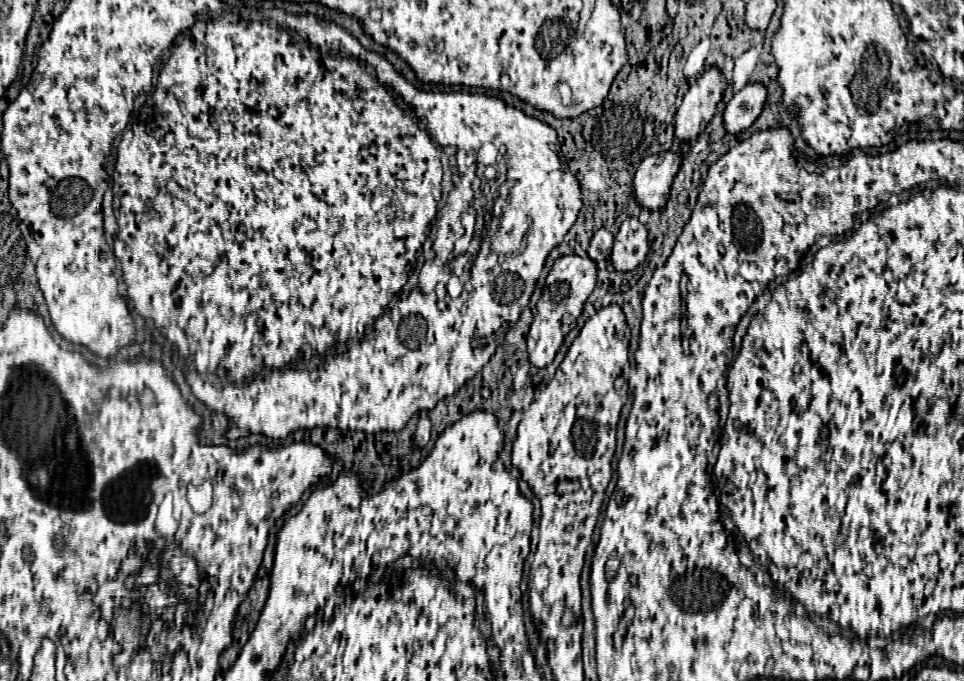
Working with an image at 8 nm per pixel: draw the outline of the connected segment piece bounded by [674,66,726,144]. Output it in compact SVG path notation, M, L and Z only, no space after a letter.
M716 66L706 70L696 84L690 86L674 116L674 138L680 144L692 142L704 132L716 112L716 104L722 100L724 88L726 80Z

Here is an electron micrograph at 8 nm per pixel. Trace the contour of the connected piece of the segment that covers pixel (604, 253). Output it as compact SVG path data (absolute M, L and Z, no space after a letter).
M600 228L592 240L590 240L590 246L588 246L588 256L594 260L594 262L604 262L610 258L612 254L612 232L608 232L606 228Z

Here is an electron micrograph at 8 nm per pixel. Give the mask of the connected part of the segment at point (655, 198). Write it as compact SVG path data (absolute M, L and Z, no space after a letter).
M660 152L642 160L632 180L632 196L644 210L660 210L670 196L672 180L680 168L680 156L674 152Z

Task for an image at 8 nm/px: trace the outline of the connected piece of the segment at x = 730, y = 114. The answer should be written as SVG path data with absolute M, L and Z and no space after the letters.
M748 84L738 90L724 110L724 128L728 134L740 134L748 130L754 120L760 116L762 106L766 102L766 86L764 84Z

